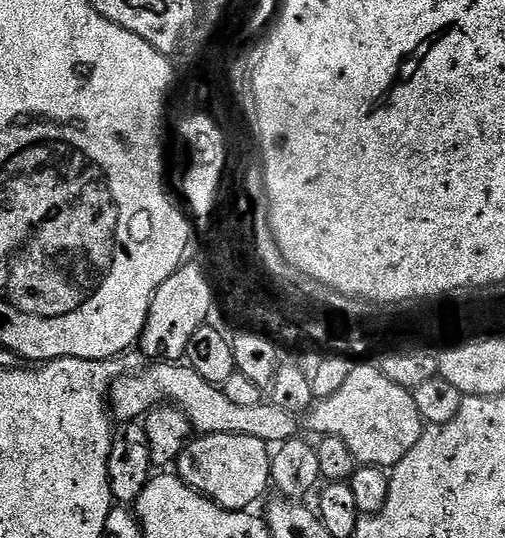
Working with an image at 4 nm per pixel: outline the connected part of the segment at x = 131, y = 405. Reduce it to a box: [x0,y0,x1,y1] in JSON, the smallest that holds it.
[110,362,301,446]

